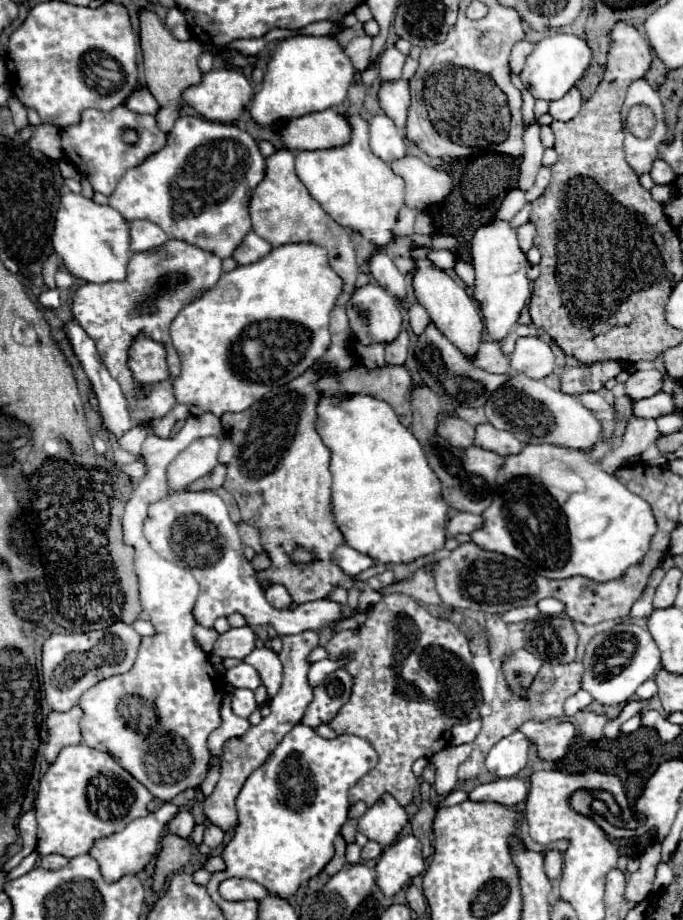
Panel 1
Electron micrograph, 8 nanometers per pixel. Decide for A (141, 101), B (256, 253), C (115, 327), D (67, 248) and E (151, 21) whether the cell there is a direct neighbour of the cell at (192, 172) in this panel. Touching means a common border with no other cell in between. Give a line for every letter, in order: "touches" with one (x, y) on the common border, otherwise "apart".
A: apart
B: touches (241, 242)
C: touches (197, 246)
D: touches (119, 213)
E: touches (174, 123)

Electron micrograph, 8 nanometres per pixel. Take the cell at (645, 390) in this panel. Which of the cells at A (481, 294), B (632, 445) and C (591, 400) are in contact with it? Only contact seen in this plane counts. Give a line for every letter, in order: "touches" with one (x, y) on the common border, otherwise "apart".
A: apart
B: apart
C: apart

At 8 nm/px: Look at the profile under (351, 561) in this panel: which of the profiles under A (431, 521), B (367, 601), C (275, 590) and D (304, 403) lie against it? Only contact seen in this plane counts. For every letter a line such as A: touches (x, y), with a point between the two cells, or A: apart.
A: touches (361, 551)
B: apart
C: apart
D: touches (339, 565)

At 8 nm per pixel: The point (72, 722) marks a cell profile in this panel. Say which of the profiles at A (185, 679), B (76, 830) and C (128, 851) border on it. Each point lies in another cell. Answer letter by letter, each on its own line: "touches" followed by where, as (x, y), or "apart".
A: touches (80, 721)
B: touches (64, 747)
C: apart

